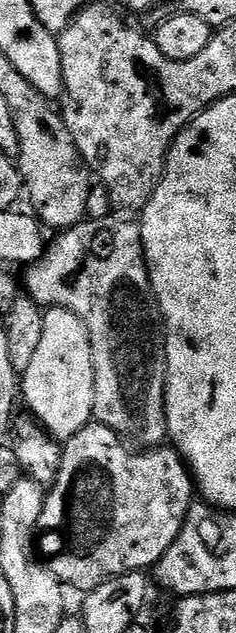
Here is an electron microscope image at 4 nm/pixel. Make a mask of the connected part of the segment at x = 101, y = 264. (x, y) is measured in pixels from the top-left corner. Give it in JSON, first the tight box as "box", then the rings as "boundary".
{"box":[25,217,168,448],"boundary":[[[130,217],[84,220],[70,230],[62,231],[56,237],[59,239],[44,249],[38,262],[26,267],[25,290],[40,306],[60,306],[73,312],[85,324],[95,373],[94,421],[108,426],[132,447],[159,448],[168,441],[167,413],[163,407],[167,387],[167,352],[161,333],[159,307],[151,290],[151,273],[147,271],[147,258],[143,255],[143,231],[138,221],[130,222],[127,218]]]}

